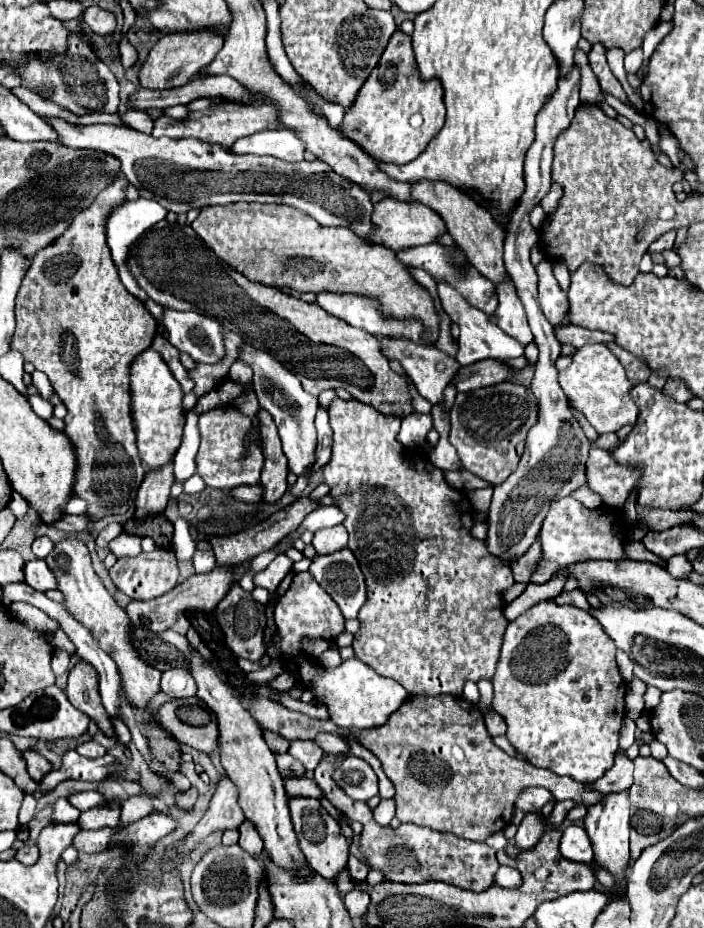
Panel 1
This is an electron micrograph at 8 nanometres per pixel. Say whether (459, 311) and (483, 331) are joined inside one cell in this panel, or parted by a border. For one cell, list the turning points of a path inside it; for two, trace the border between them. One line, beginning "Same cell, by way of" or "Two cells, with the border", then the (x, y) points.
Same cell, by way of (479, 332)

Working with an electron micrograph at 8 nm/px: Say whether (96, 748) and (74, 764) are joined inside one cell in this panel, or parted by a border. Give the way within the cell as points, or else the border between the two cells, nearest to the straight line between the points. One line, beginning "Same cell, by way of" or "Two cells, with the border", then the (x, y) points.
Two cells, with the border (75, 749), (80, 755), (88, 757), (88, 759), (97, 759), (100, 757), (104, 757), (104, 755), (107, 754)

